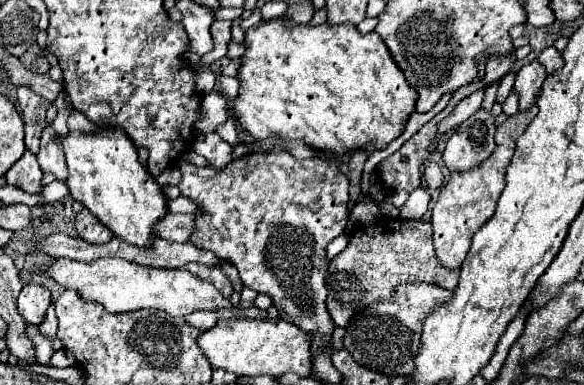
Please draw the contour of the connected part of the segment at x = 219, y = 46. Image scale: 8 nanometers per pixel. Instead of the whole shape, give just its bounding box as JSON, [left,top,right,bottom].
[203,21,231,65]

